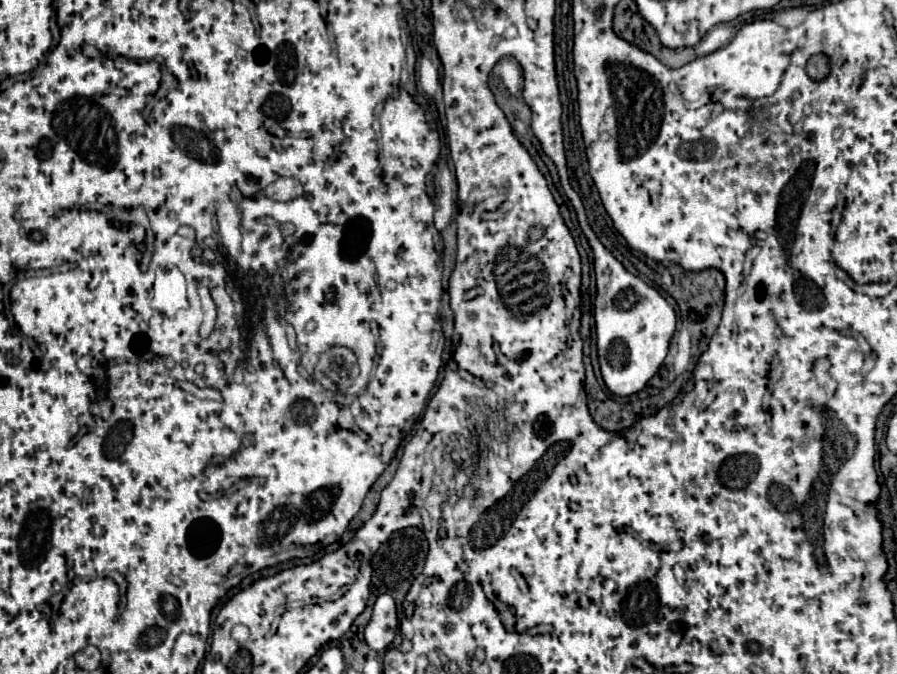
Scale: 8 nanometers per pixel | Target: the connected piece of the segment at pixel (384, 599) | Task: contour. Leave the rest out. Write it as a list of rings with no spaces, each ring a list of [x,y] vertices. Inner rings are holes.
[[[384,593],[376,599],[374,615],[364,629],[364,639],[368,647],[374,651],[386,649],[394,639],[396,627],[398,627],[398,617],[396,617],[394,599],[388,593]]]

